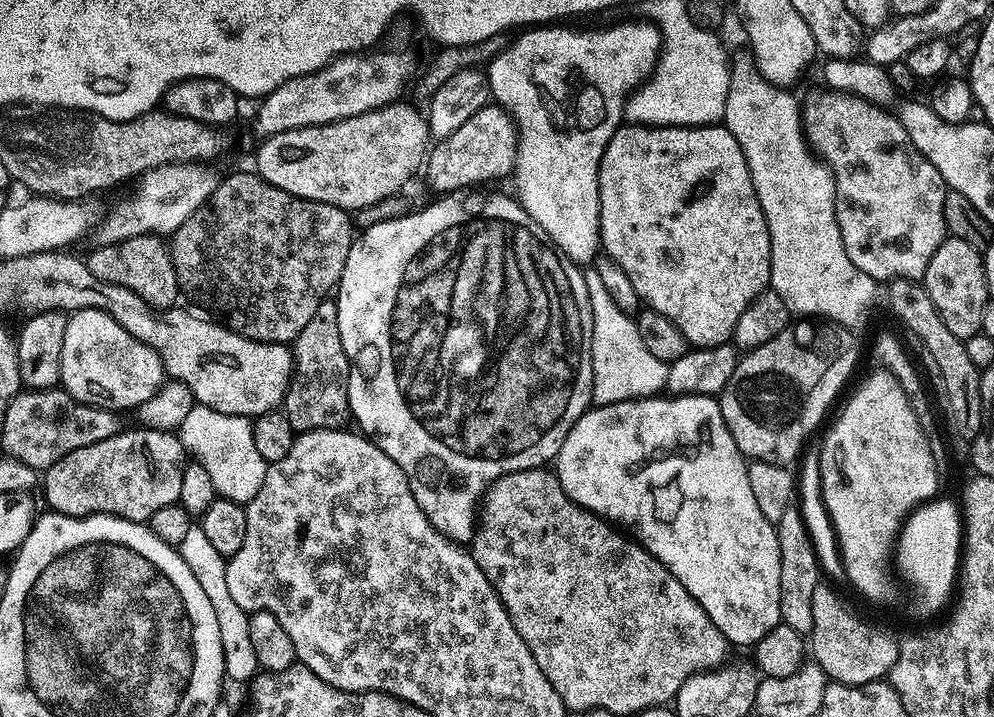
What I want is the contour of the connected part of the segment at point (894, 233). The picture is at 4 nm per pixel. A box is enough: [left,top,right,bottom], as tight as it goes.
[802,90,948,282]

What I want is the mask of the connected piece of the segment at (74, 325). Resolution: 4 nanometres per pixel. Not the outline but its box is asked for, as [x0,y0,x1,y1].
[60,310,166,409]

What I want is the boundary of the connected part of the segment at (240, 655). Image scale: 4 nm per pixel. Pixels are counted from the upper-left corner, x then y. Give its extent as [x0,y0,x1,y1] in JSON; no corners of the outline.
[178,526,260,681]

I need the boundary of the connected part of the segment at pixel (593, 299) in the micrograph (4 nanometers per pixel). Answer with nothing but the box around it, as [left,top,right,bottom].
[583,267,669,404]

